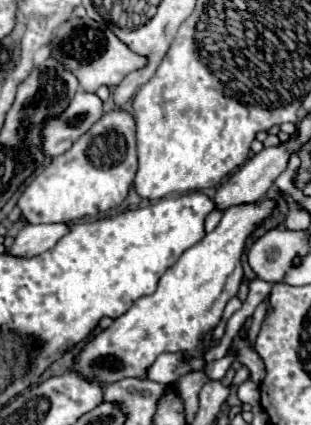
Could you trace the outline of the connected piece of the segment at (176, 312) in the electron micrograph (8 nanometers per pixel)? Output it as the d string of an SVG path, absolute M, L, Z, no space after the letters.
M258 200L258 202L250 202L250 204L242 204L242 206L230 206L220 224L216 226L214 232L206 234L198 244L194 244L192 248L188 248L174 266L170 266L160 282L154 294L150 296L142 296L138 298L132 308L122 314L120 318L114 320L114 324L106 330L102 330L92 342L88 342L80 356L76 358L74 370L80 372L82 376L90 378L90 380L100 380L104 386L114 384L122 378L134 376L134 378L144 378L146 376L146 368L156 360L158 354L162 352L200 352L202 348L202 340L204 334L208 334L208 330L212 330L218 322L220 316L224 312L226 302L238 294L238 288L242 284L244 278L244 270L242 270L242 254L244 254L244 246L248 236L270 216L278 214L278 202L276 200Z

